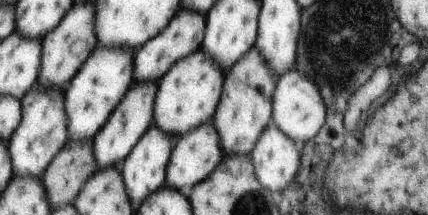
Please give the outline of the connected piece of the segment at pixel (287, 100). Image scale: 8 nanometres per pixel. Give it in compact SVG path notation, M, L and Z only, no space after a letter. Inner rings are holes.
M287 70L277 78L277 84L274 86L270 124L279 128L279 132L289 136L293 142L304 144L315 136L323 124L324 118L325 106L319 98L317 88L307 78L299 76L295 70Z

